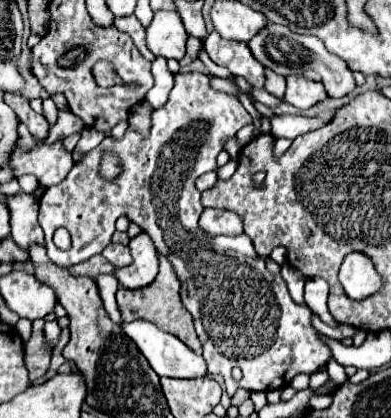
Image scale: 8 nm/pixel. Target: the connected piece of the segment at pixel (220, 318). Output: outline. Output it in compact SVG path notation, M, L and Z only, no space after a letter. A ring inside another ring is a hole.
M199 71L177 73L169 101L163 107L153 109L151 113L151 131L147 137L143 137L135 129L127 129L121 139L105 137L95 149L85 153L83 159L73 165L69 175L59 185L49 187L39 201L39 225L45 231L45 249L49 259L57 265L71 267L101 253L111 243L115 221L121 215L129 217L131 223L137 223L153 239L157 253L167 255L177 279L181 281L181 303L193 317L209 373L223 375L225 391L229 397L233 397L237 387L243 387L247 391L283 389L295 375L313 375L325 369L331 359L329 345L321 339L311 323L313 311L307 305L299 305L291 299L283 277L267 271L263 257L255 253L251 239L245 233L235 237L211 237L205 235L199 227L203 205L199 199L201 195L195 187L195 179L207 171L217 169L215 159L223 149L225 139L235 137L235 133L247 123L251 123L251 115L245 111L241 101L223 91L211 89L209 75ZM103 151L115 151L123 159L125 171L113 183L107 183L99 177ZM59 227L65 227L71 235L71 249L67 251L57 249L53 243L53 233ZM233 367L239 367L243 371L241 381L235 381L231 377Z

